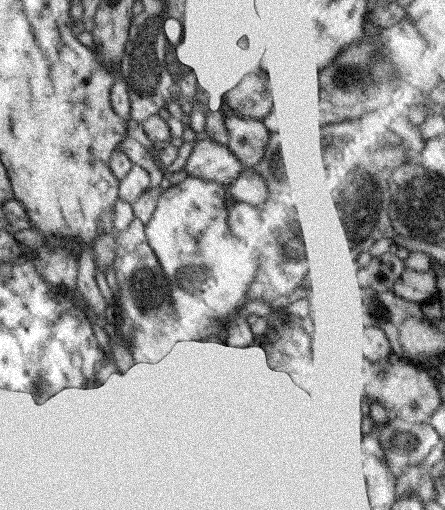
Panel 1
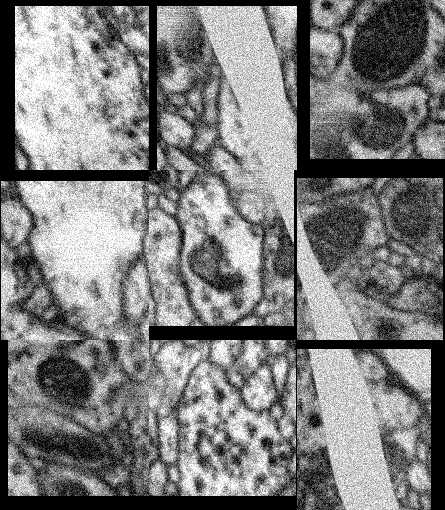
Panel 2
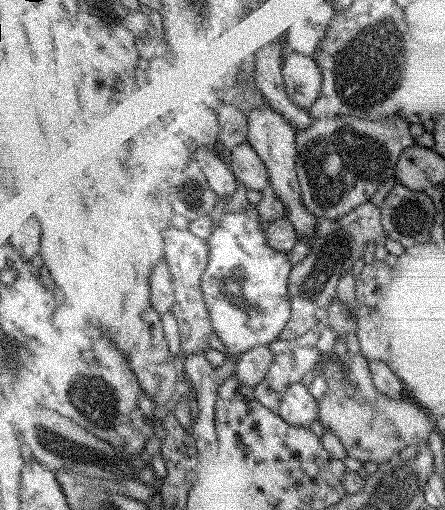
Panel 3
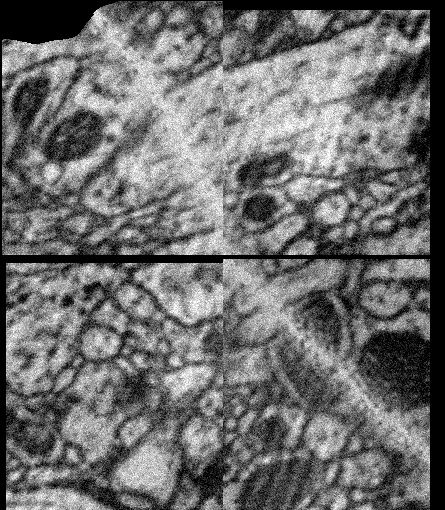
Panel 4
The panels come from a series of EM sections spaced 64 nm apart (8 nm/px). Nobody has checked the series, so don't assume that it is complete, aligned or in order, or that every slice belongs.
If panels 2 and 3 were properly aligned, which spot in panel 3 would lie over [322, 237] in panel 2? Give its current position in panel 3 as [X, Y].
[330, 244]

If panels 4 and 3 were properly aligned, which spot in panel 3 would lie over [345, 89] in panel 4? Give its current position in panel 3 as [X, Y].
[53, 89]

